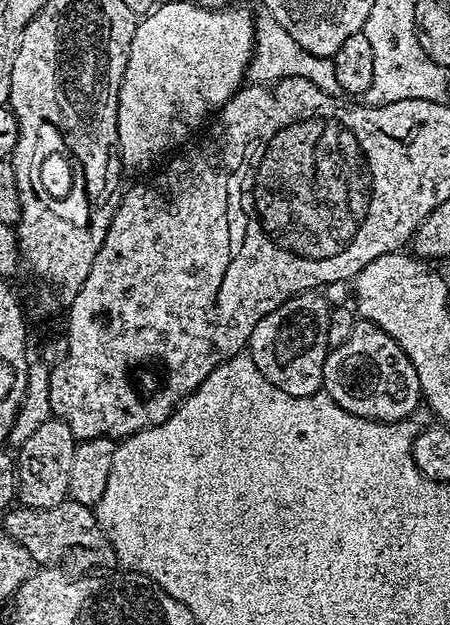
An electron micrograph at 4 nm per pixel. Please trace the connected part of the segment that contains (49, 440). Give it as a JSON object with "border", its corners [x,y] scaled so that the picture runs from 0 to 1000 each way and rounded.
{"border":[[[116,666],[67,702],[38,722],[38,749],[42,752],[42,786],[38,802],[42,808],[62,808],[76,814],[107,814],[127,811],[151,800],[153,752],[162,742],[162,722],[171,701],[162,690],[153,690],[153,677]]]}

